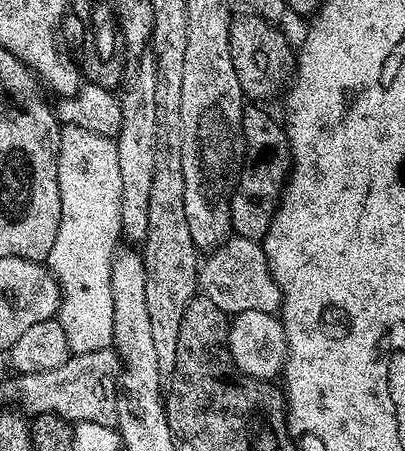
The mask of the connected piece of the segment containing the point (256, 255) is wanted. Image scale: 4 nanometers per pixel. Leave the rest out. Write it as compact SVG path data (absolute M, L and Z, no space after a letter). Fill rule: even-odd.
M229 236L224 244L203 258L198 269L198 289L217 307L229 315L242 311L266 311L276 313L280 307L280 288L270 275L268 260L261 242L251 241L245 237Z

